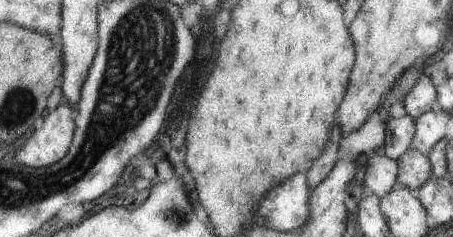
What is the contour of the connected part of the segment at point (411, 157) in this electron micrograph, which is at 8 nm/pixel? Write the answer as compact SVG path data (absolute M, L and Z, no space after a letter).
M407 148L396 160L398 186L410 188L413 192L421 188L431 176L430 162L427 156Z

